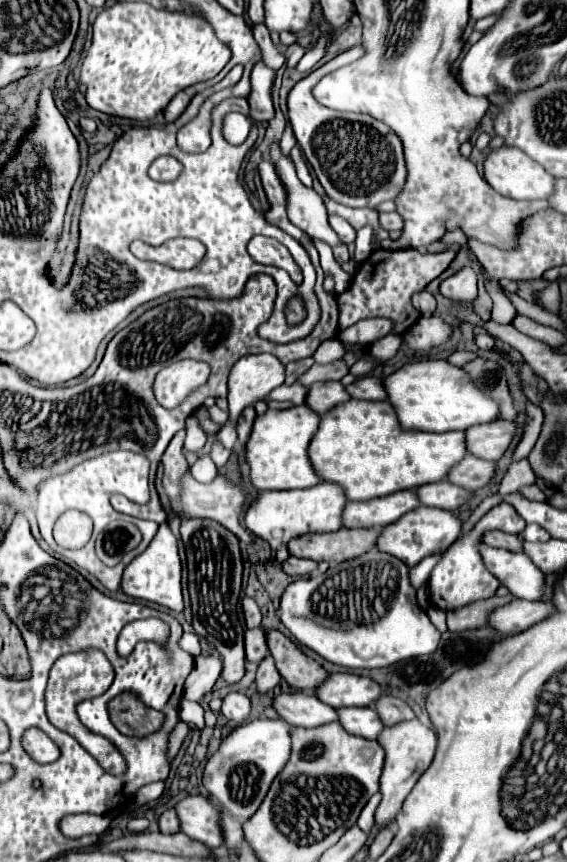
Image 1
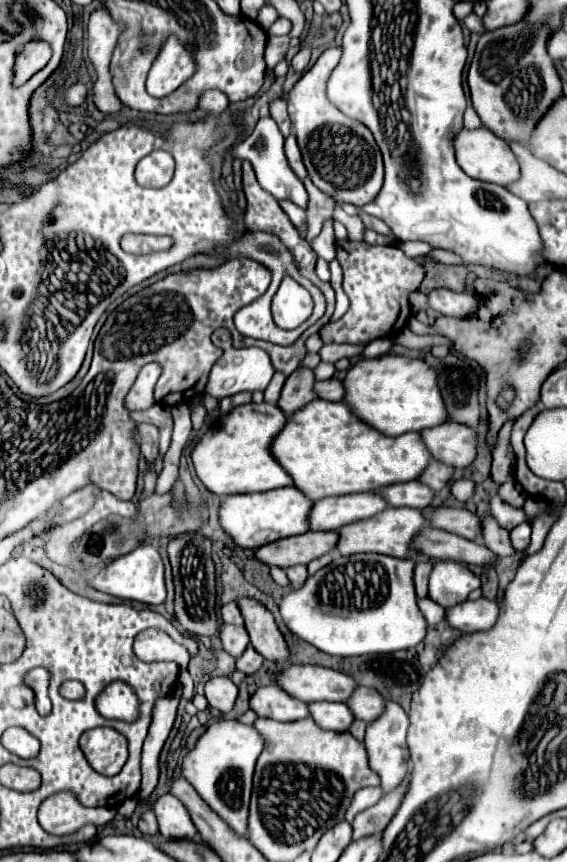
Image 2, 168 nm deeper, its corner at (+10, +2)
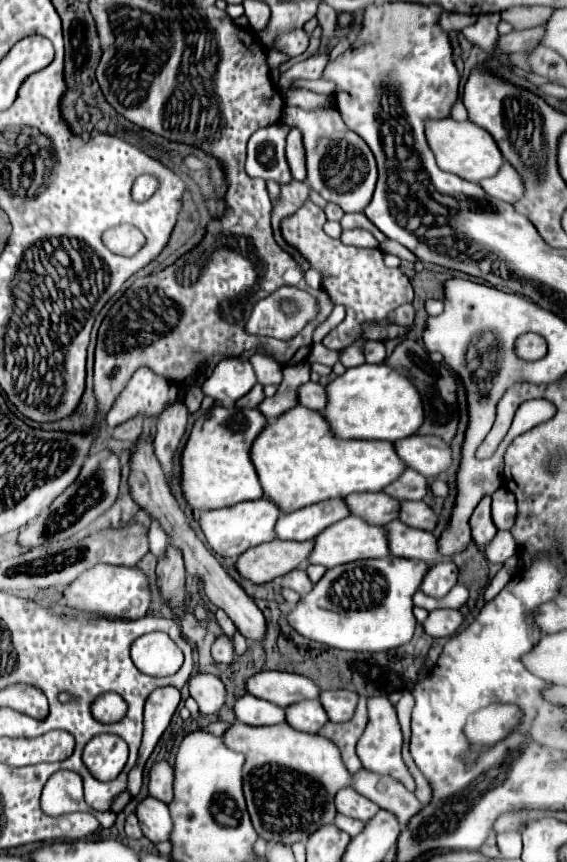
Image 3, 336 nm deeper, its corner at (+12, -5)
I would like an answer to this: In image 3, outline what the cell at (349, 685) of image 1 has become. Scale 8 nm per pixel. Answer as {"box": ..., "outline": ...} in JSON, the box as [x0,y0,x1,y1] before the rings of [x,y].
{"box":[247,671,319,707],"outline":[[[261,671],[247,681],[247,691],[259,699],[289,707],[305,699],[319,699],[319,685],[303,675],[287,671]]]}

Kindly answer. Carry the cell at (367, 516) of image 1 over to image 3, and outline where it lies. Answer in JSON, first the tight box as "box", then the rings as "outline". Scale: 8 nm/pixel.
{"box":[277,499,351,541],"outline":[[[329,499],[325,503],[309,505],[299,511],[283,515],[277,521],[277,535],[279,539],[289,539],[289,541],[315,539],[321,531],[325,531],[327,527],[349,515],[351,511],[343,499]]]}

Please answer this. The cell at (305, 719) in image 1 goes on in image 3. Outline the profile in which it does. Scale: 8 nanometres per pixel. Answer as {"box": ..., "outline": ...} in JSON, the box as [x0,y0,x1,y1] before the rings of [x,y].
{"box":[235,695,285,725],"outline":[[[243,695],[235,703],[235,715],[237,715],[237,721],[247,725],[275,725],[285,721],[283,707],[253,695]]]}

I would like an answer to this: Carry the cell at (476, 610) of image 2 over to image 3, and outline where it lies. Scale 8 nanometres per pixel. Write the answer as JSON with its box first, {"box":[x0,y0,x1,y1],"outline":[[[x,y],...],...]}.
{"box":[423,609,465,637],"outline":[[[437,609],[429,613],[423,627],[425,633],[429,633],[431,637],[453,637],[461,627],[463,619],[465,617],[457,609]]]}

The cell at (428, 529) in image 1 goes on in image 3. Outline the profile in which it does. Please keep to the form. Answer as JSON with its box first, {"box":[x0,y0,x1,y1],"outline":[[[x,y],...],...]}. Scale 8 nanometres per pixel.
{"box":[307,517,389,569],"outline":[[[349,517],[343,519],[341,523],[335,523],[329,527],[329,531],[323,531],[315,539],[315,549],[313,555],[309,555],[307,563],[319,563],[325,565],[327,569],[345,565],[357,559],[379,559],[379,557],[389,557],[389,539],[387,539],[387,527],[385,525],[373,525],[361,517]]]}

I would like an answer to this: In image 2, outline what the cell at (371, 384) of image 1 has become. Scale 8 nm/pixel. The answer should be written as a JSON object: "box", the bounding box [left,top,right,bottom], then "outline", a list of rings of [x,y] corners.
{"box":[315,378,345,402],"outline":[[[329,378],[323,382],[315,382],[315,394],[317,398],[329,400],[329,402],[341,402],[345,396],[345,390],[337,378]]]}

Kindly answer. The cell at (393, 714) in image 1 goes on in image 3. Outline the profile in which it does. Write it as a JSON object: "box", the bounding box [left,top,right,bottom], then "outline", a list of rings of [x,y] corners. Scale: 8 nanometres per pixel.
{"box":[321,689,359,723],"outline":[[[345,689],[321,693],[321,703],[323,703],[325,711],[329,711],[329,719],[333,723],[349,721],[355,715],[357,701],[359,701],[359,695],[353,691],[345,691]]]}

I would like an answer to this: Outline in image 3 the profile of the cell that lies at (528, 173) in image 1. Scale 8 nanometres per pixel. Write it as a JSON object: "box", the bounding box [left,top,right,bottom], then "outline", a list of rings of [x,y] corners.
{"box":[425,117,505,183],"outline":[[[451,117],[441,119],[441,121],[433,121],[425,129],[425,133],[427,133],[427,139],[429,139],[429,147],[435,153],[437,165],[443,171],[449,171],[449,173],[453,173],[453,175],[457,175],[465,181],[479,183],[483,179],[495,177],[499,173],[501,165],[505,163],[495,139],[485,129],[477,127],[471,121],[459,123],[459,121],[453,121]]]}

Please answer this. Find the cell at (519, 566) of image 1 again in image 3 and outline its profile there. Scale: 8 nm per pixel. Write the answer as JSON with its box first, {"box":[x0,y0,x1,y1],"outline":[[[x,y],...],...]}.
{"box":[387,521,443,565],"outline":[[[393,521],[387,527],[389,527],[389,549],[393,557],[419,559],[429,565],[439,563],[443,559],[437,535],[413,529],[403,521]]]}

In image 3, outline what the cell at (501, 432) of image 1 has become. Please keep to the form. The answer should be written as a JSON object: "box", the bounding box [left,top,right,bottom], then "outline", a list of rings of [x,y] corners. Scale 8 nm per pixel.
{"box":[395,435,453,477],"outline":[[[411,435],[409,439],[397,441],[395,447],[397,455],[405,459],[407,467],[419,471],[425,477],[437,477],[445,473],[453,461],[451,445],[433,435]]]}

